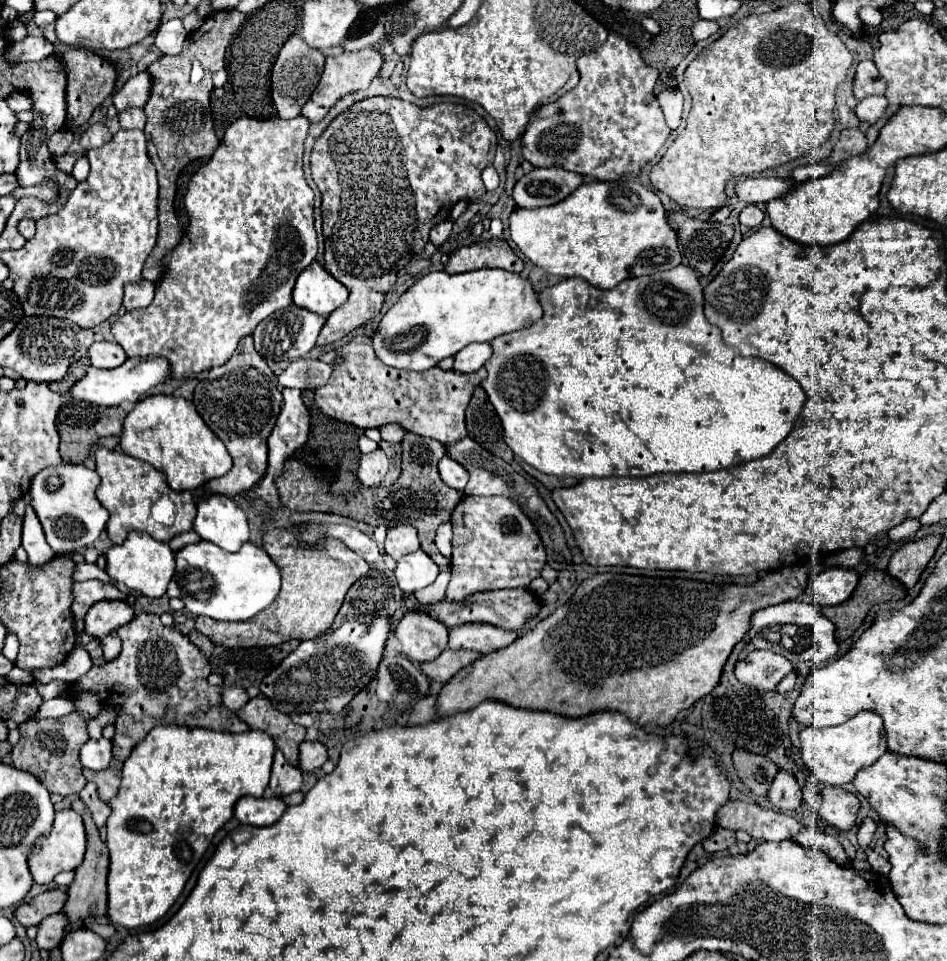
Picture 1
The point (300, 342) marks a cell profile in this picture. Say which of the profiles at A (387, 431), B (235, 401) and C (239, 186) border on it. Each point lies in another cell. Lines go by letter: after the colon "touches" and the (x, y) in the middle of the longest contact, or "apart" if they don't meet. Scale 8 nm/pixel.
A: apart
B: touches (258, 352)
C: touches (269, 314)

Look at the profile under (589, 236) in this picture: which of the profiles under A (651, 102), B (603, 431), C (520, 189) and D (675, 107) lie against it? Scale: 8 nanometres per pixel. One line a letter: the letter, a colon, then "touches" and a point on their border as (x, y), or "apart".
A: touches (610, 180)
B: touches (622, 281)
C: touches (551, 204)
D: apart

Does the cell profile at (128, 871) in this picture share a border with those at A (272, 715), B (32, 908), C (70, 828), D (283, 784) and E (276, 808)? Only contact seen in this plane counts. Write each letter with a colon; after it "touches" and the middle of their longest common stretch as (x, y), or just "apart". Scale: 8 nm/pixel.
A: touches (267, 733)
B: apart
C: apart
D: touches (270, 767)
E: touches (243, 796)

